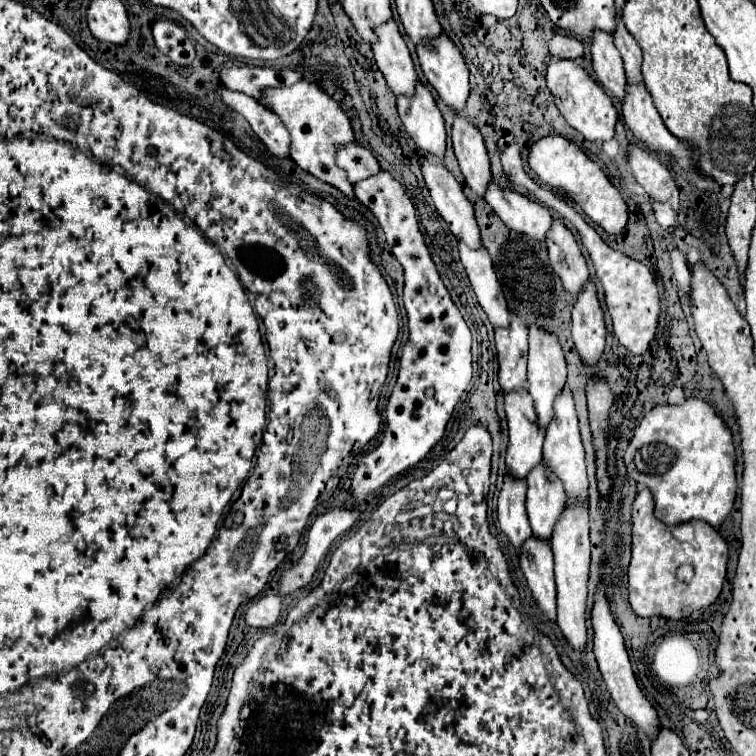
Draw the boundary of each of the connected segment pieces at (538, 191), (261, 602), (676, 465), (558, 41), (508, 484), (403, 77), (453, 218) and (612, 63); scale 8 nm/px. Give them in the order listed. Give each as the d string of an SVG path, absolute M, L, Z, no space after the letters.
M514 143L510 145L504 153L502 153L502 165L504 165L504 173L510 177L512 183L522 185L528 189L528 193L534 195L534 199L538 199L542 205L554 209L562 219L570 221L580 237L584 247L590 253L590 259L596 267L596 275L602 281L602 287L606 291L606 305L608 305L608 313L612 317L614 323L614 335L618 337L618 341L632 351L634 355L644 355L644 351L650 347L650 343L654 341L656 333L658 333L658 317L660 317L660 297L658 297L658 287L654 281L654 275L650 273L650 269L646 265L642 265L640 261L634 261L626 255L622 255L620 251L614 251L612 247L608 247L602 237L596 233L596 229L592 225L588 225L584 221L584 217L570 205L566 203L560 195L556 195L554 191L550 191L548 187L538 185L532 175L526 173L524 169L524 161L522 161L522 153L520 147Z
M270 593L250 605L246 613L246 623L252 627L272 627L280 617L282 609L282 595Z
M690 397L682 405L656 405L646 413L626 449L624 465L636 483L652 491L656 517L666 525L700 519L718 529L734 507L738 483L732 435L702 399Z
M558 33L550 41L550 55L556 59L580 59L584 55L584 45L576 37Z
M504 471L504 483L498 493L498 521L500 529L508 535L518 553L522 543L532 535L532 529L528 527L524 499L526 499L524 479L514 479L508 471Z
M394 19L374 27L374 33L378 41L372 43L372 53L376 59L378 69L386 77L390 89L398 95L412 95L414 85L418 83L416 69L412 63L412 57L408 53L408 47L398 31L398 25Z
M428 159L420 161L424 183L430 191L432 203L440 217L448 223L450 231L464 239L468 247L480 247L480 229L476 225L474 207L462 193L460 183L454 179L454 175L440 163L432 163Z
M596 29L592 31L590 45L592 45L592 67L594 67L598 81L616 99L622 99L624 87L626 87L626 73L624 73L620 53L616 51L612 43L612 35Z

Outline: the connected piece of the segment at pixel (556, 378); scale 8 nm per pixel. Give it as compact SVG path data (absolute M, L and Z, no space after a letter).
M536 325L528 327L528 341L530 341L530 349L528 349L528 391L534 397L534 405L536 405L540 425L546 427L546 423L550 423L550 419L552 419L552 403L554 403L556 395L562 391L562 387L566 385L564 351L562 351L558 337L554 333L544 331Z

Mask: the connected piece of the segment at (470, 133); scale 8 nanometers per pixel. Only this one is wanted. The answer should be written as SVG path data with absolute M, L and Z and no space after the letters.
M456 115L452 123L452 145L460 169L466 177L466 185L482 197L486 191L486 183L490 183L492 179L492 173L480 129L470 119Z

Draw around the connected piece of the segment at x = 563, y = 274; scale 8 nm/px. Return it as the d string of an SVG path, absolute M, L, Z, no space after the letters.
M562 219L552 221L546 235L546 247L552 269L564 283L566 291L576 295L576 291L580 291L578 287L588 279L588 267L572 231L562 223Z

